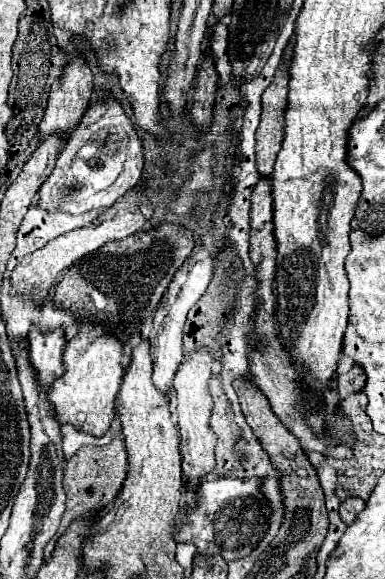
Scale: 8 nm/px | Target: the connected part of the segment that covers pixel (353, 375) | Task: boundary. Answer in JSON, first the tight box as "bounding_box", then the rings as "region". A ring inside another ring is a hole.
{"bounding_box":[337,366,363,400],"region":[[[353,366],[347,374],[339,374],[337,376],[337,392],[341,396],[341,400],[345,400],[351,394],[357,394],[363,390],[363,370],[359,370],[359,366]]]}

